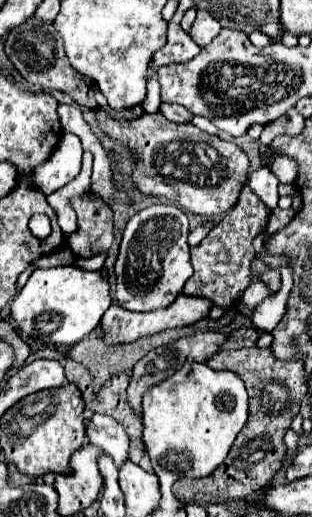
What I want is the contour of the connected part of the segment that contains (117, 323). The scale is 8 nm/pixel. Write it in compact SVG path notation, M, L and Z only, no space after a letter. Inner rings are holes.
M180 294L170 306L160 308L160 310L152 310L152 312L128 312L124 308L120 308L118 304L112 304L102 320L100 320L100 328L102 328L102 338L106 344L126 344L126 342L134 342L142 336L150 336L168 328L182 328L182 326L190 326L196 320L202 320L208 316L208 310L212 308L212 304L208 304L208 300L198 300L194 296L184 296Z

